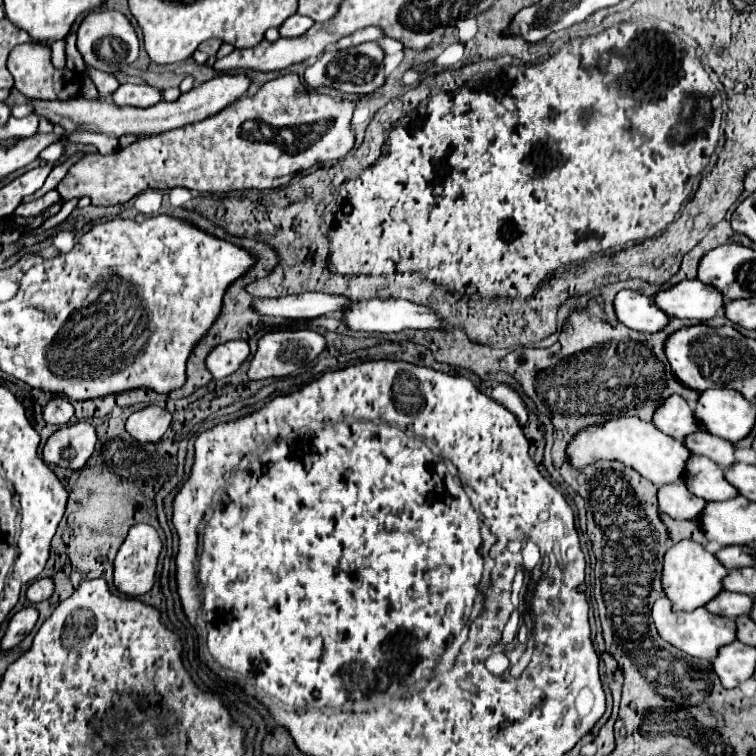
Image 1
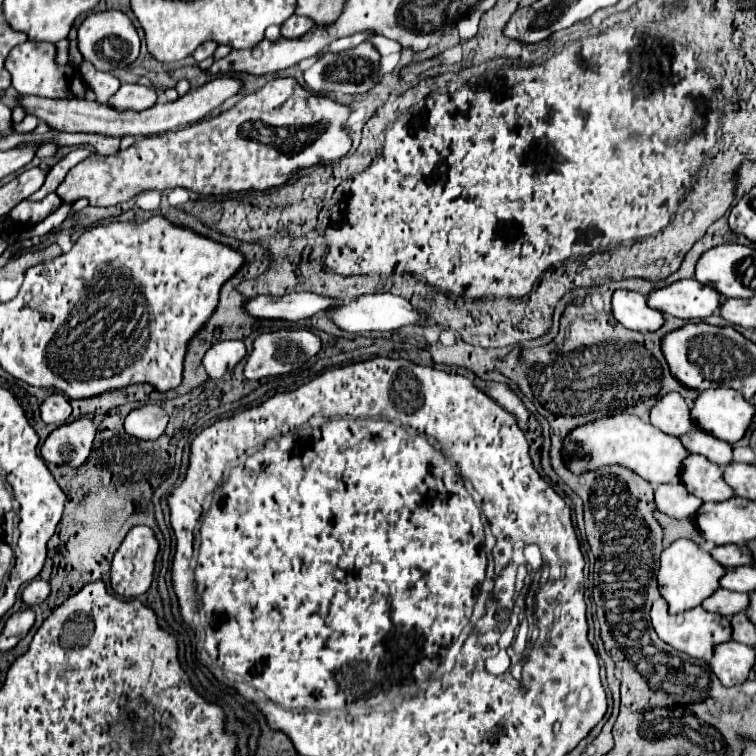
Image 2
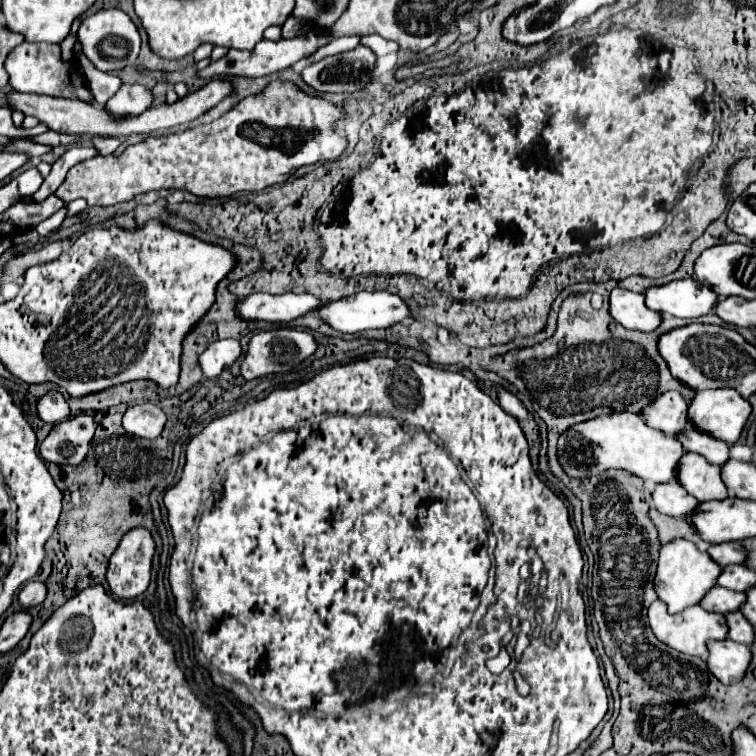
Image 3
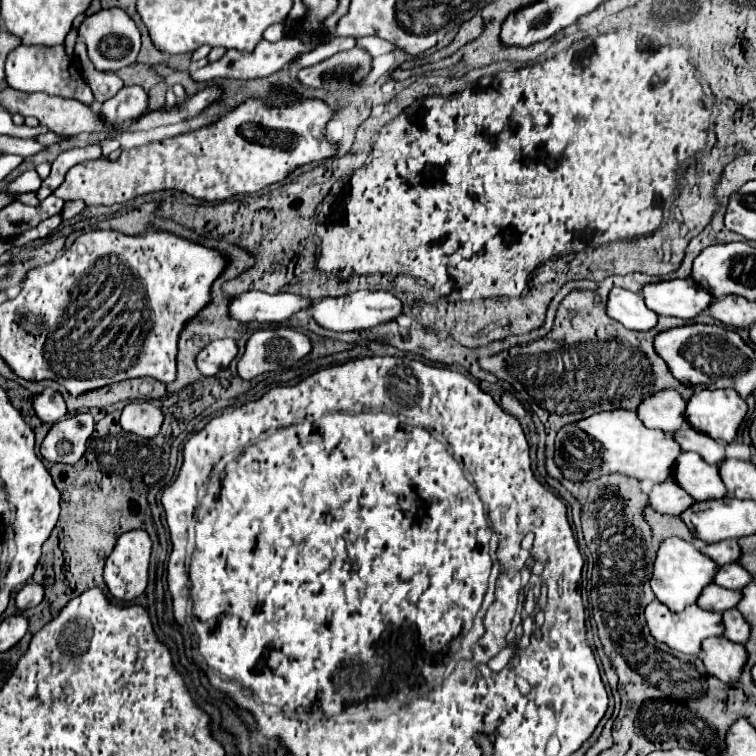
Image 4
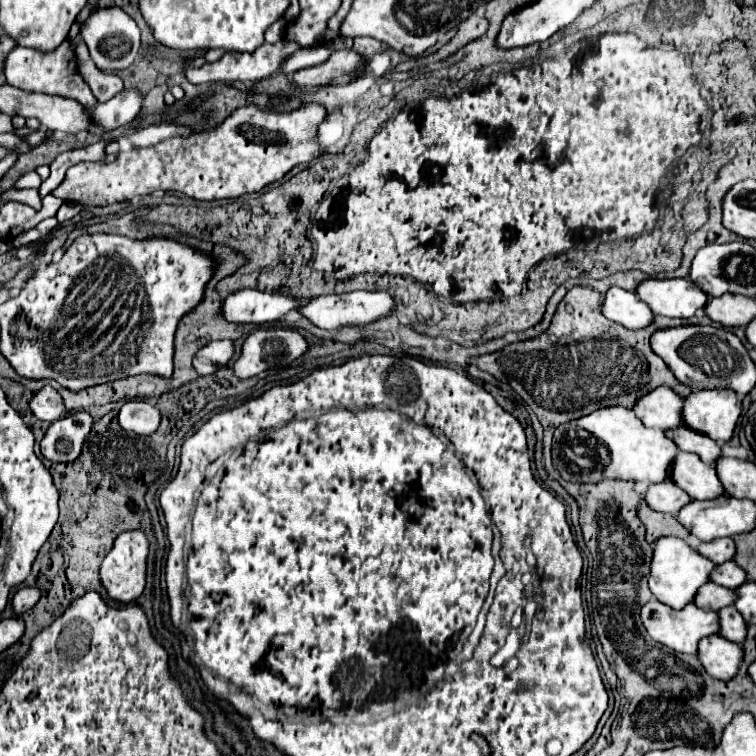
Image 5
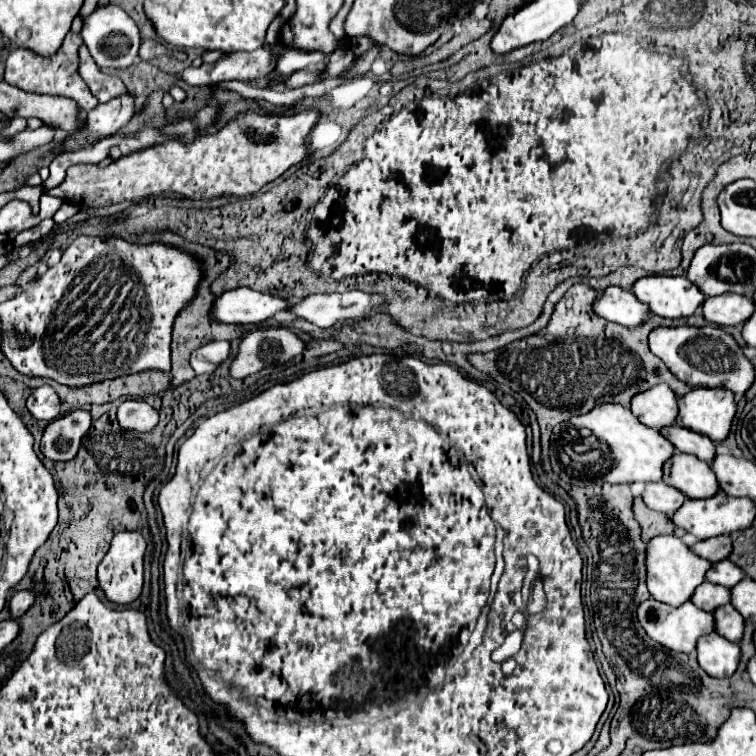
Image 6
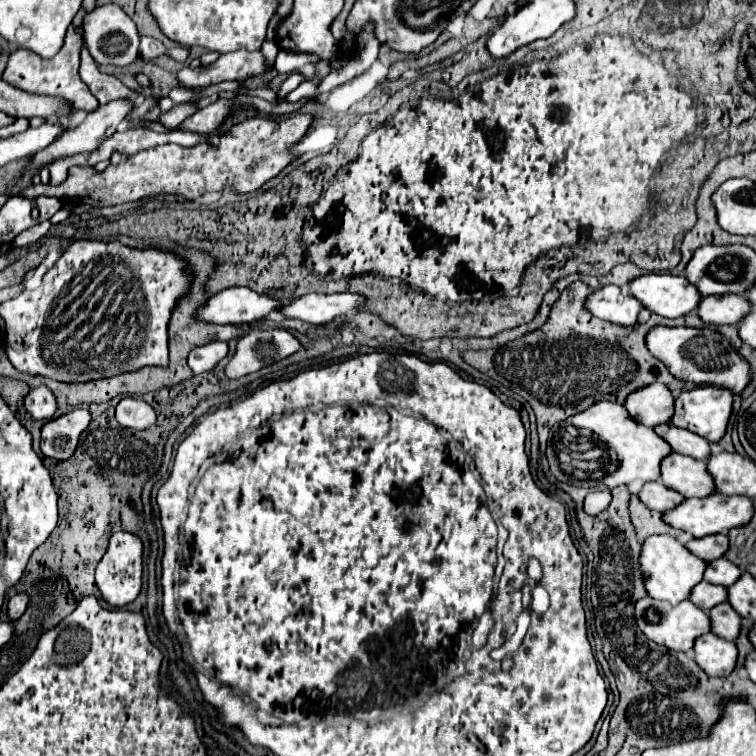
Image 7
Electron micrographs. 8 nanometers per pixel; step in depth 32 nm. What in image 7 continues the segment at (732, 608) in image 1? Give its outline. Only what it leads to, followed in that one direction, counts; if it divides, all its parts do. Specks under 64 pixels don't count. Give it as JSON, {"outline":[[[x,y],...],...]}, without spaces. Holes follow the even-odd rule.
{"outline":[[[698,582],[688,598],[692,604],[696,604],[698,608],[702,608],[704,612],[708,612],[708,608],[720,604],[726,600],[726,588],[724,586],[716,586],[716,584],[708,584],[708,582]]]}

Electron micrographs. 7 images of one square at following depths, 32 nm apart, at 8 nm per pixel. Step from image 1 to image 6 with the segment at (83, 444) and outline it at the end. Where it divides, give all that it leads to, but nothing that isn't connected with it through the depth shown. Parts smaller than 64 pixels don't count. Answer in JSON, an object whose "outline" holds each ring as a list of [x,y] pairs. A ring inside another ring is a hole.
{"outline":[[[72,410],[70,414],[52,420],[42,434],[40,450],[50,460],[72,460],[78,452],[82,436],[88,432],[92,424],[92,416],[88,410]]]}

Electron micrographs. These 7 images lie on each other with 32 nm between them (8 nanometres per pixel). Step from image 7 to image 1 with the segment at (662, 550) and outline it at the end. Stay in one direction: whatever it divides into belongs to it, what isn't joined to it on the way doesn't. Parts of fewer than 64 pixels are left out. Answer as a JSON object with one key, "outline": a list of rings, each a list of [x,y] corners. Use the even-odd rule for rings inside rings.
{"outline":[[[692,540],[676,542],[672,548],[666,550],[662,562],[662,588],[666,598],[672,602],[672,612],[690,612],[698,606],[704,606],[722,590],[722,578],[726,574],[726,568],[716,560],[716,556],[704,550],[700,544]]]}

